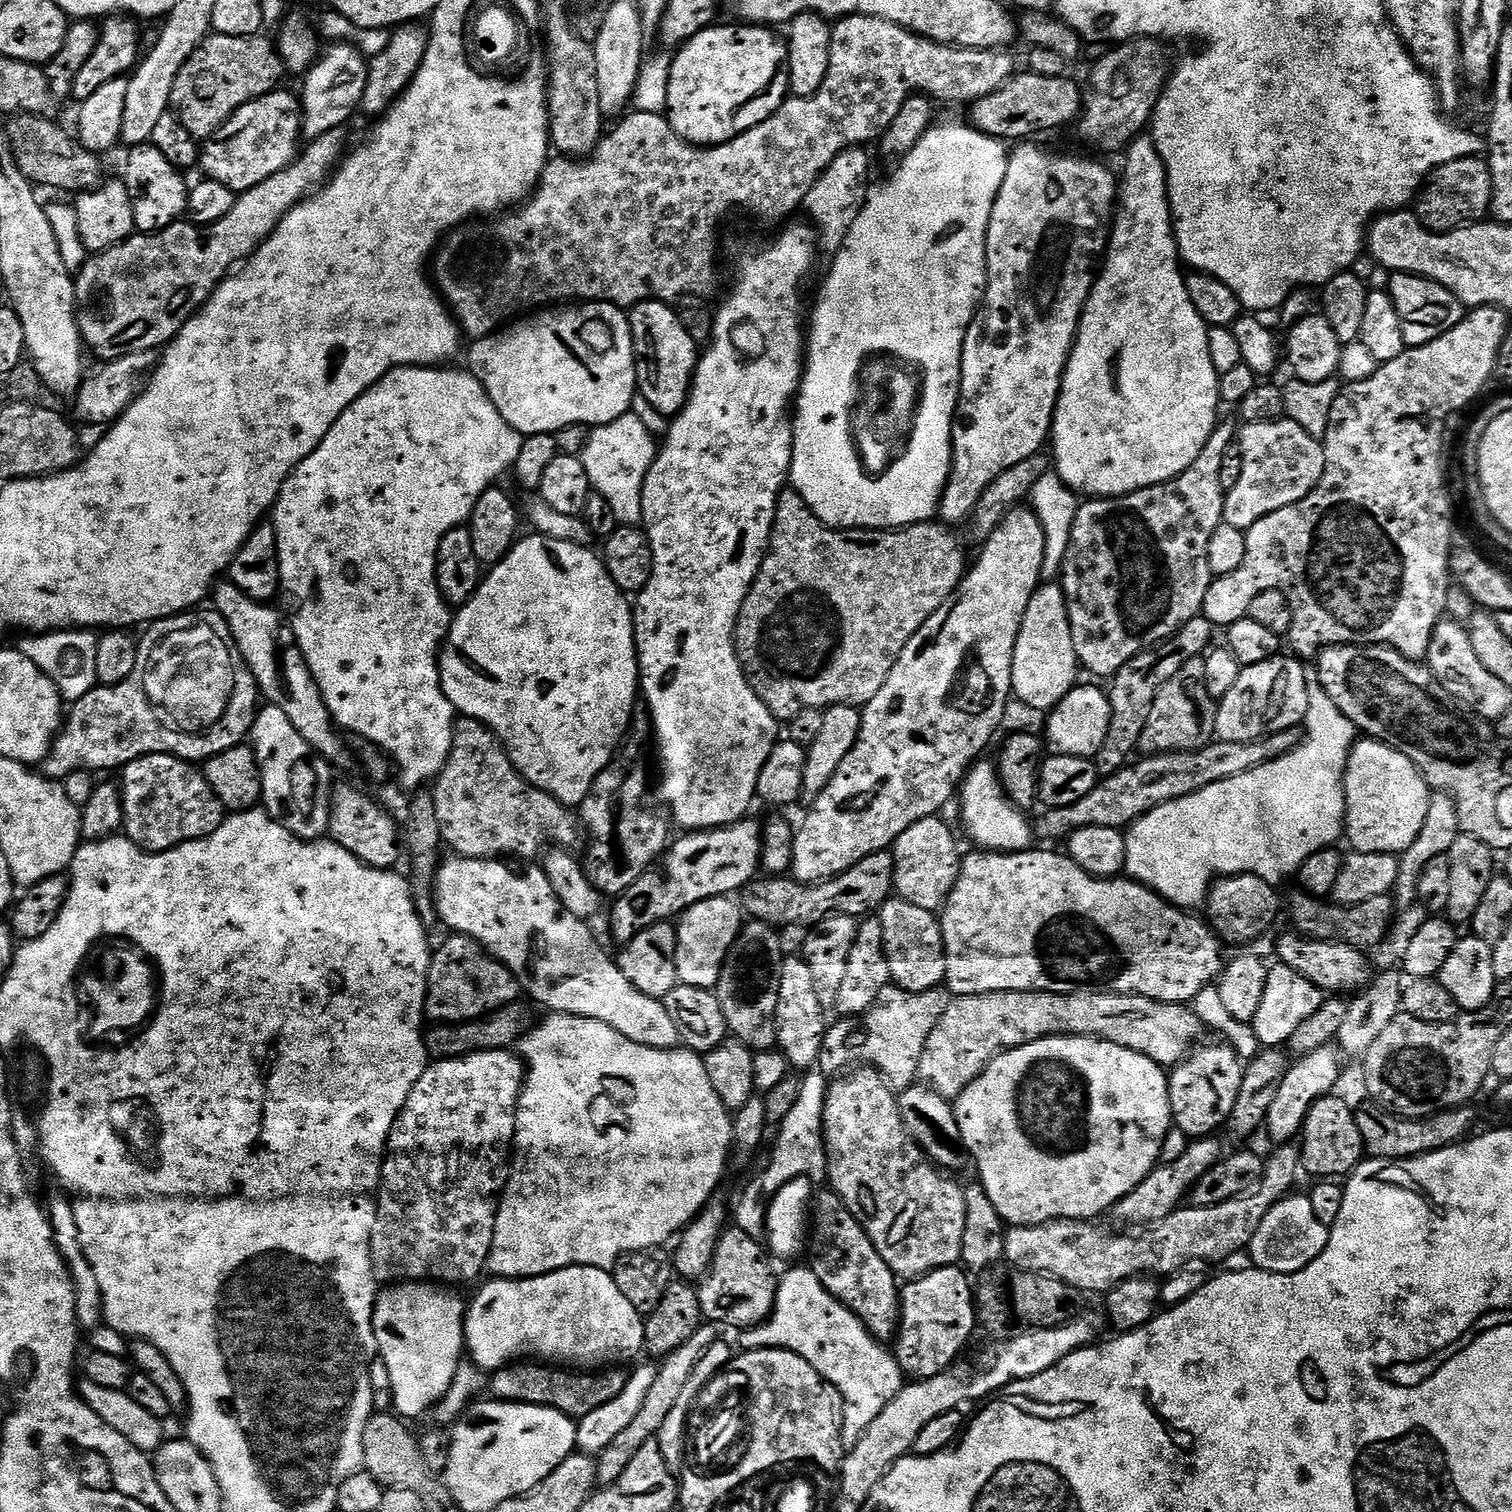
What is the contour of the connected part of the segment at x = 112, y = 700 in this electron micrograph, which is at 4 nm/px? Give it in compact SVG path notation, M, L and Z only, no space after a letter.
M189 610L180 613L179 616L165 616L163 620L157 620L147 625L144 637L138 640L138 662L134 662L134 674L130 674L130 678L126 678L121 684L113 684L111 686L98 686L94 690L90 690L90 694L86 694L86 698L75 701L71 705L70 711L67 713L63 728L56 741L52 744L52 748L48 751L48 756L42 761L43 775L50 780L64 781L71 772L83 772L85 770L99 774L107 768L123 769L125 764L132 760L138 759L139 756L153 756L156 752L166 752L170 756L177 756L179 760L189 762L203 762L209 760L211 756L222 754L222 750L230 750L237 746L243 745L249 739L252 723L256 721L256 713L258 711L258 689L254 674L250 674L250 670L246 666L246 662L242 658L242 654L238 650L238 646L234 642L234 638L230 634L230 626L226 626L226 622L214 610L208 612L200 612L201 610Z

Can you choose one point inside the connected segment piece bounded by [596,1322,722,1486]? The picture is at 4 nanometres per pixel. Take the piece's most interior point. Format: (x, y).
(671, 1378)

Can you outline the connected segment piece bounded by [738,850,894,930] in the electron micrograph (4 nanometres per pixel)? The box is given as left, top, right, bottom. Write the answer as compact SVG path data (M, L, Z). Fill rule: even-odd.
M891 851L875 852L842 874L820 884L801 884L795 878L757 878L738 894L739 903L752 920L761 920L777 929L811 929L827 916L868 918L894 896L894 858Z

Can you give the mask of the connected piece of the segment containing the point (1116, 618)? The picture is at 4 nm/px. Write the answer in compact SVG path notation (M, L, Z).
M1217 423L1216 429L1210 434L1206 446L1202 446L1202 454L1194 458L1194 462L1182 474L1178 474L1174 480L1167 480L1161 484L1155 484L1149 488L1143 488L1137 492L1131 492L1129 496L1113 496L1111 498L1088 498L1077 507L1074 526L1070 530L1070 542L1066 554L1062 558L1064 564L1060 568L1058 583L1064 590L1068 617L1070 618L1070 634L1074 638L1074 650L1079 667L1096 676L1111 678L1116 671L1130 658L1134 658L1139 652L1145 652L1148 648L1155 648L1169 640L1190 618L1201 615L1206 598L1206 590L1214 579L1210 570L1210 562L1206 559L1206 546L1210 546L1210 534L1218 530L1218 526L1224 518L1224 497L1226 489L1222 486L1222 458L1228 448L1233 447L1238 436L1237 425Z

